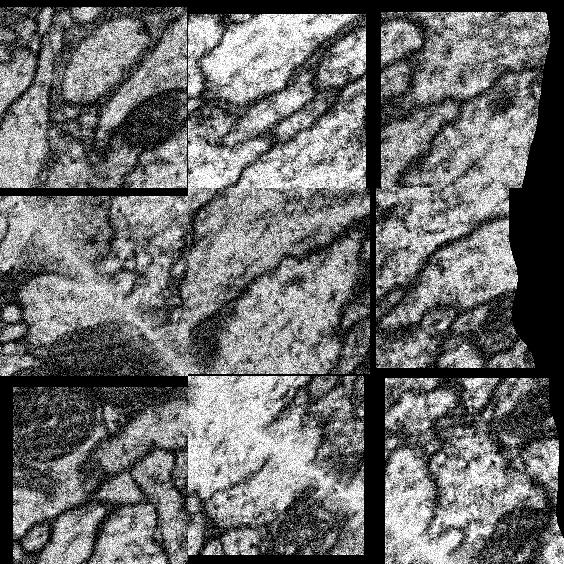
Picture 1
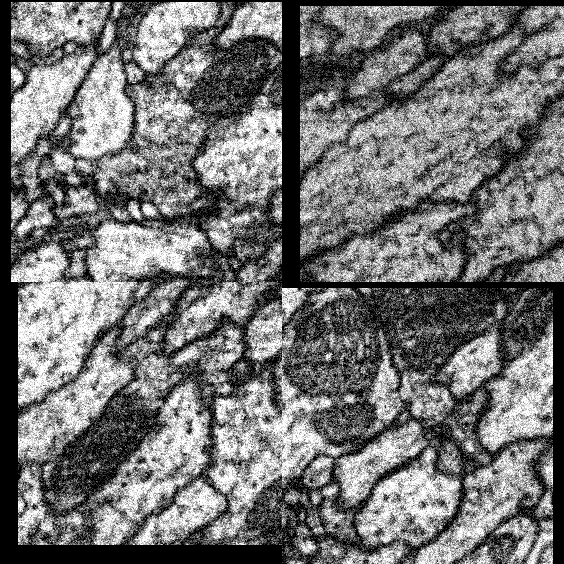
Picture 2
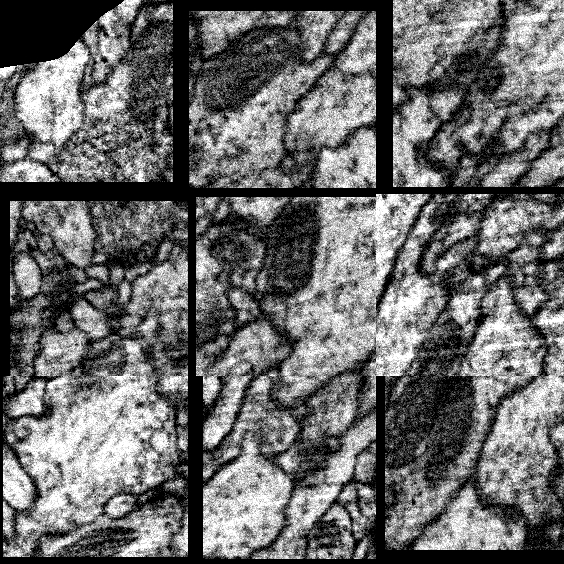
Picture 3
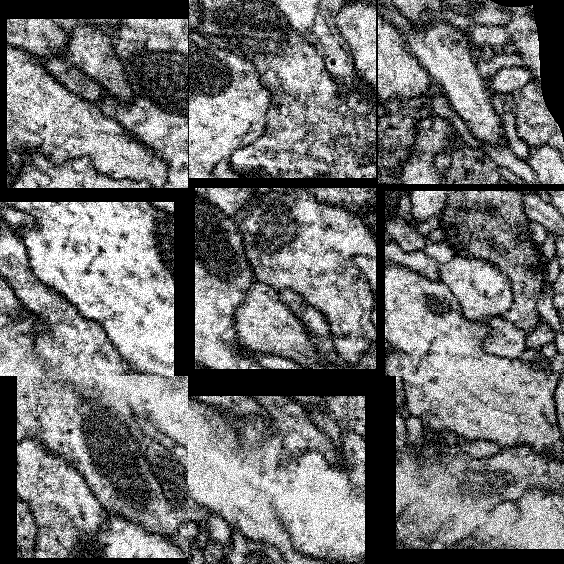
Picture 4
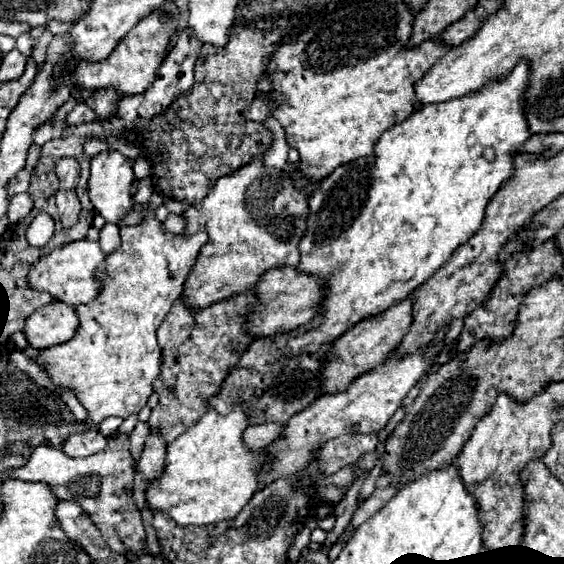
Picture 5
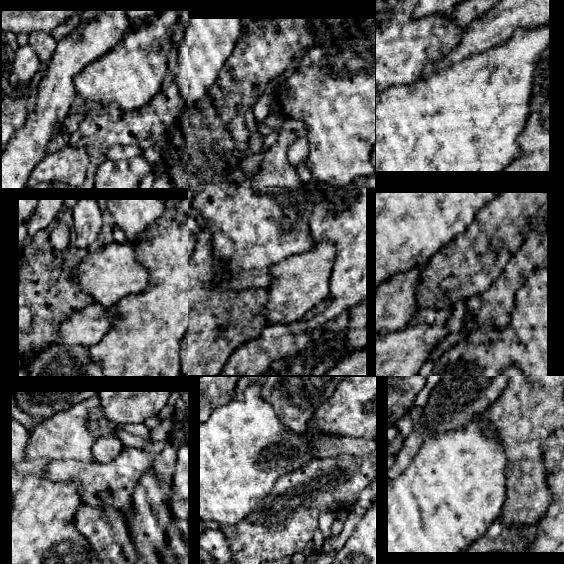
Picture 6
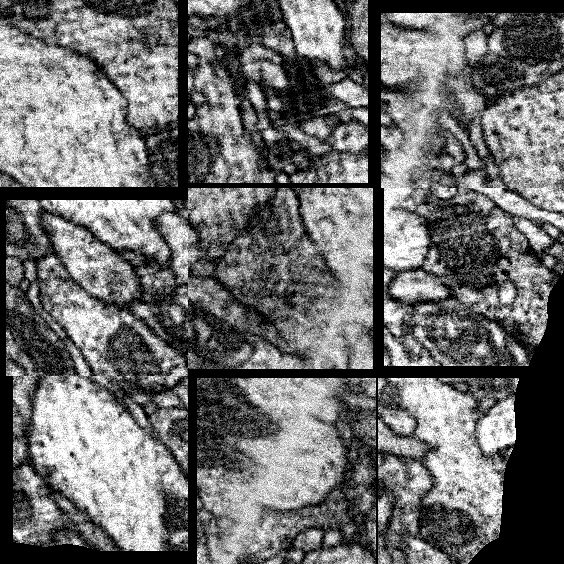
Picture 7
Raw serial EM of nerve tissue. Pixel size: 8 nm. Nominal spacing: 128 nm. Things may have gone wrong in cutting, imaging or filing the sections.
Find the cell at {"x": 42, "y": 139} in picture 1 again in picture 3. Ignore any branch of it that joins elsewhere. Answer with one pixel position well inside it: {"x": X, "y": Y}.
{"x": 56, "y": 207}

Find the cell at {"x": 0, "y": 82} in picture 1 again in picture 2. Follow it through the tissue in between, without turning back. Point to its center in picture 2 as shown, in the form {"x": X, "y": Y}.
{"x": 36, "y": 108}

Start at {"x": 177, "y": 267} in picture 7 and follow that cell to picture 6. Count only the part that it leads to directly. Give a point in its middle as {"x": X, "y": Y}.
{"x": 299, "y": 283}

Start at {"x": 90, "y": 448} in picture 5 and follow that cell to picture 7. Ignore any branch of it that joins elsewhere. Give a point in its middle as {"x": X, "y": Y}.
{"x": 401, "y": 424}

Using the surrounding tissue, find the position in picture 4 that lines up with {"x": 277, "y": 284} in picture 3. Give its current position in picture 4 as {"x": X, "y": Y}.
{"x": 251, "y": 284}

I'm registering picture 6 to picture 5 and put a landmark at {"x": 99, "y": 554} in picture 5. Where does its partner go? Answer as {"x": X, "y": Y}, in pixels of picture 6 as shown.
{"x": 103, "y": 563}

